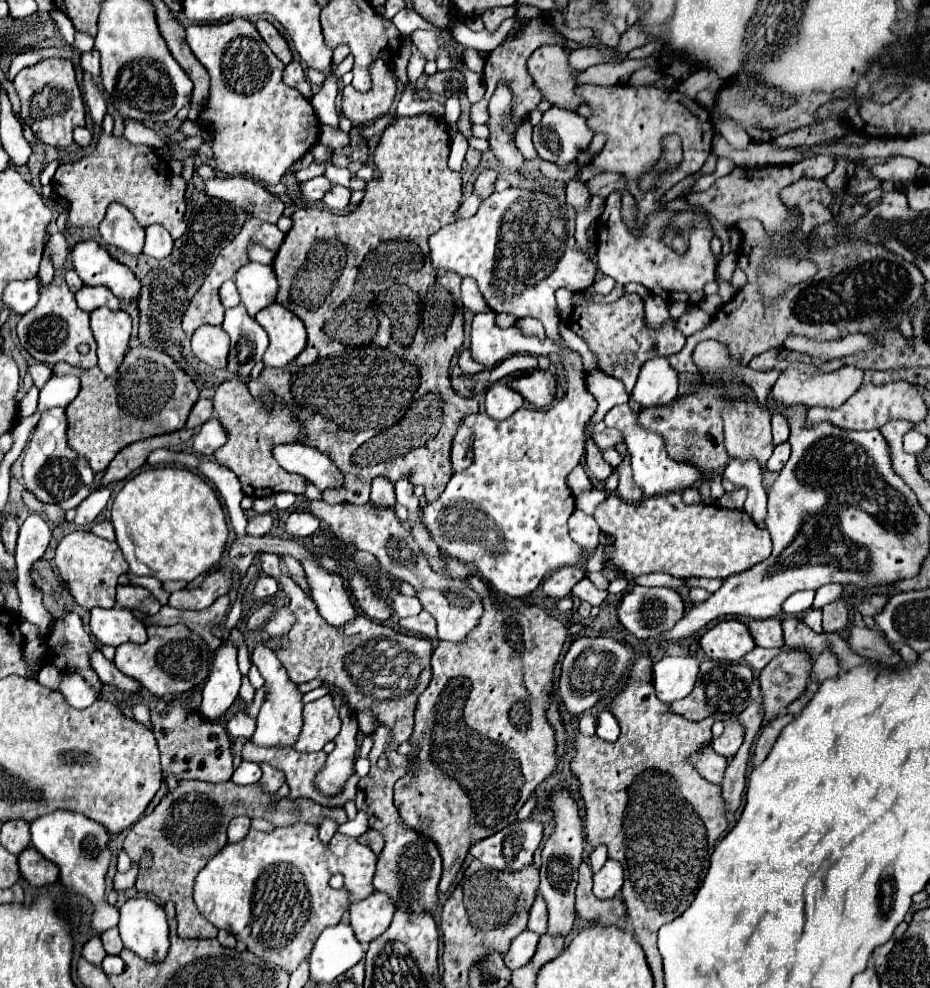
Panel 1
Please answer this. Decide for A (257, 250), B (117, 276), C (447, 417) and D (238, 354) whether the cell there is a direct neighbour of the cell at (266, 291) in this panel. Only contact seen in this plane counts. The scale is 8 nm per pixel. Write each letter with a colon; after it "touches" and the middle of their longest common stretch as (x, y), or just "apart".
A: touches (260, 263)
B: apart
C: touches (275, 280)
D: touches (246, 310)

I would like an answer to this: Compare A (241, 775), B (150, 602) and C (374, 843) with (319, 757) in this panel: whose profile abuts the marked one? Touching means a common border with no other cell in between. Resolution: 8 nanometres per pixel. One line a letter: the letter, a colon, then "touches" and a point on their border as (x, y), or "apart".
A: touches (251, 761)
B: apart
C: apart

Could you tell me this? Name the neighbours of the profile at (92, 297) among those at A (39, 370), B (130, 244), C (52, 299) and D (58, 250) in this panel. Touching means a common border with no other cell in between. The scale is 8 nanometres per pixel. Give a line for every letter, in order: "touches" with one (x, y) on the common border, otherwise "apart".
A: apart
B: apart
C: touches (78, 305)
D: apart

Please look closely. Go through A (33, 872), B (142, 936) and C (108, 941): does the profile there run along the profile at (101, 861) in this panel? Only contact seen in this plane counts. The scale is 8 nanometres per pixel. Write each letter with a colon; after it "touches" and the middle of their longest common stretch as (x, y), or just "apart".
A: touches (46, 860)
B: touches (119, 918)
C: touches (107, 929)

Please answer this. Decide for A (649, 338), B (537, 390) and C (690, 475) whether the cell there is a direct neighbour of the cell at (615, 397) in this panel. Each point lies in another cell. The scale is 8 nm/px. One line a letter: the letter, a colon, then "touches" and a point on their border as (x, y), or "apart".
A: touches (616, 379)
B: apart
C: touches (613, 407)

